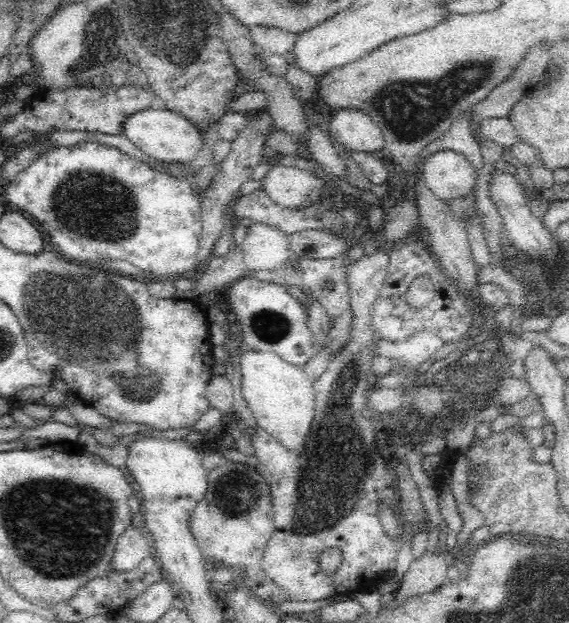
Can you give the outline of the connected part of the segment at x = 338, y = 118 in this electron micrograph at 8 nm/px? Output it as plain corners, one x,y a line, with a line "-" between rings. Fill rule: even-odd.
349,108
332,110
328,133
346,150
372,152
382,149
384,136
377,124
362,111

